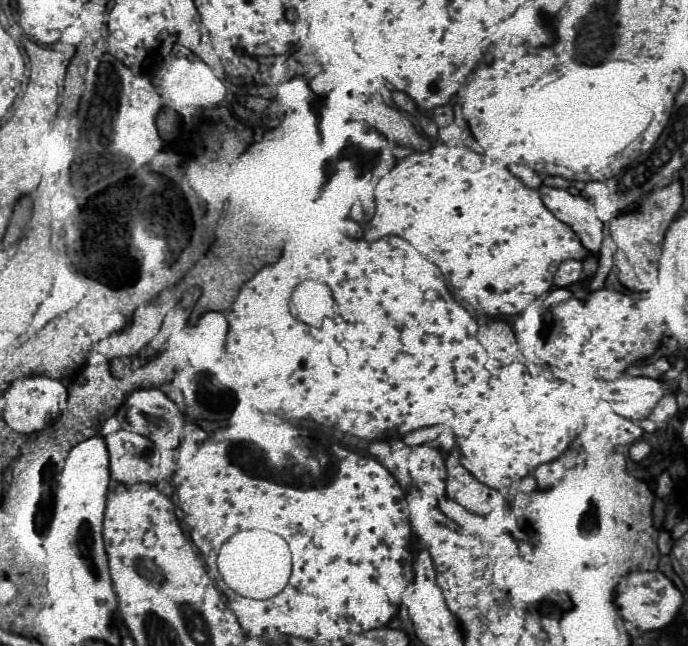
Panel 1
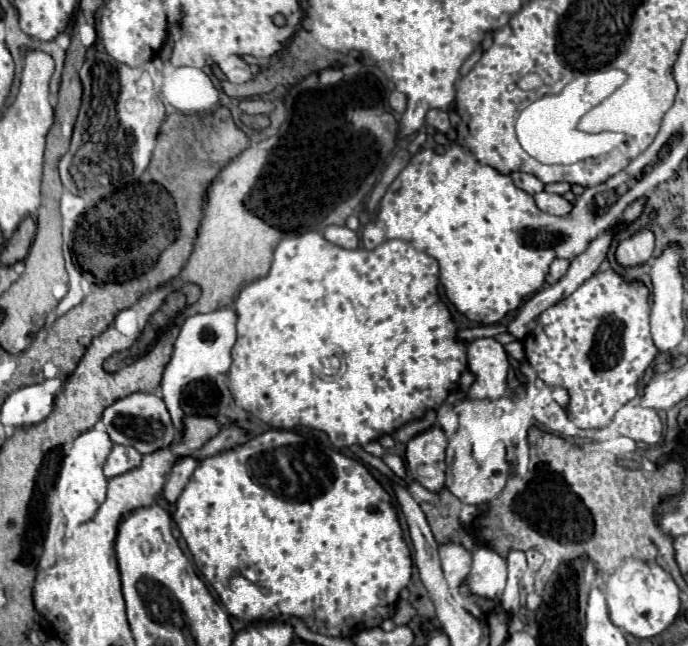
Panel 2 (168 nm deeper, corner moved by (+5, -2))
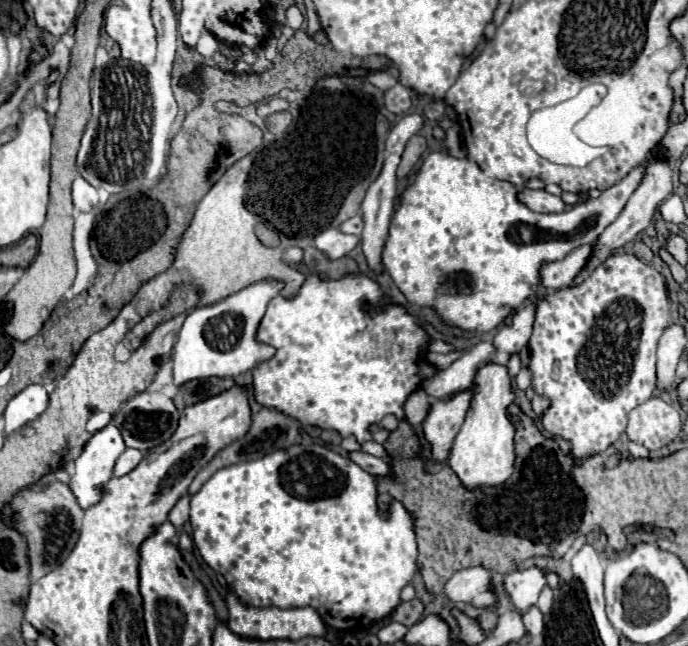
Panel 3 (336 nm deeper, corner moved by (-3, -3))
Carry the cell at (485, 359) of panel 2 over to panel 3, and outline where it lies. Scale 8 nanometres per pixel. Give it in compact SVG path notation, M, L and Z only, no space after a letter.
M483 364L477 370L475 380L475 398L471 400L471 408L467 412L465 424L457 438L453 440L449 466L461 478L467 488L475 486L497 486L503 484L513 472L513 434L515 428L509 422L505 408L513 402L511 378L507 376L507 368L499 364Z

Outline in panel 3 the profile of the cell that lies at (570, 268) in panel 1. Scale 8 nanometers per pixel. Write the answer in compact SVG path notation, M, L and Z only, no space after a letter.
M585 244L581 248L575 248L573 252L569 252L565 258L555 260L555 262L545 262L539 270L541 274L541 284L547 290L559 290L569 286L575 276L579 276L583 272L583 268L587 266L589 258L591 258L593 246Z

